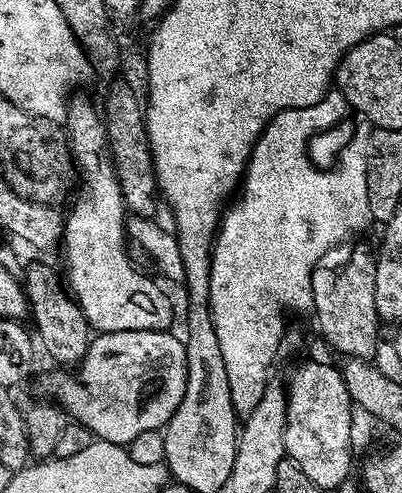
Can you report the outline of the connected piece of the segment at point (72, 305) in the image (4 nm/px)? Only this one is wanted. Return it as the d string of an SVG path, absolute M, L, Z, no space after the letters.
M34 262L27 268L24 289L28 314L31 319L34 317L33 329L36 331L36 338L41 349L43 346L47 356L59 367L77 367L88 352L92 341L92 327L90 321L84 316L80 304L64 285L63 279L62 282L58 279L57 272L42 262Z

